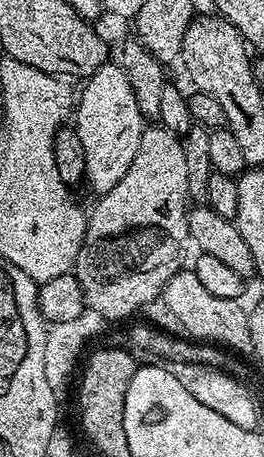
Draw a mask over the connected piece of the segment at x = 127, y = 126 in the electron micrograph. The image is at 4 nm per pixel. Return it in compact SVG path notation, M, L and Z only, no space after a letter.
M108 63L100 67L95 74L86 78L83 89L83 113L87 116L87 133L83 137L85 159L87 160L86 184L96 189L96 194L107 193L117 183L121 175L129 171L133 155L137 155L137 143L145 128L145 118L141 107L137 107L137 95L129 85L122 64Z

